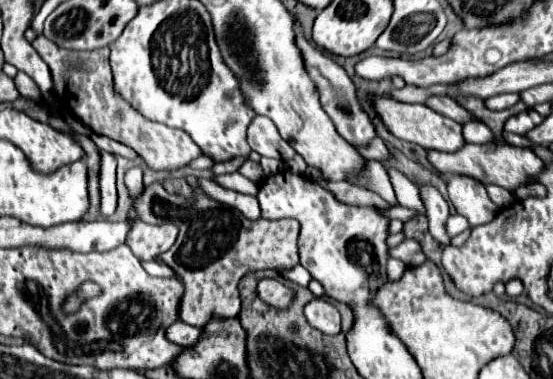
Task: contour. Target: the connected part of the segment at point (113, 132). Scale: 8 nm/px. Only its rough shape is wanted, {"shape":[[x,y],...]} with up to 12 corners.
{"shape":[[32,40],[54,94],[150,170],[202,156],[184,132],[144,118],[114,90],[108,48]]}

